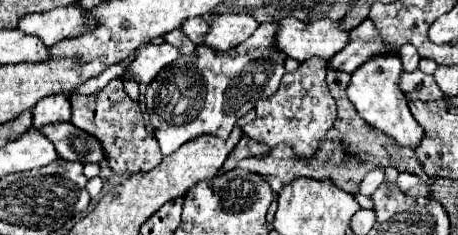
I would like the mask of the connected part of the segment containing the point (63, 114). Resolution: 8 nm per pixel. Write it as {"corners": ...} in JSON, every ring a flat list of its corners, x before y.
{"corners":[[49,95,43,97,33,107,33,127,39,129,47,123,63,123,71,119,71,103,67,95]]}

